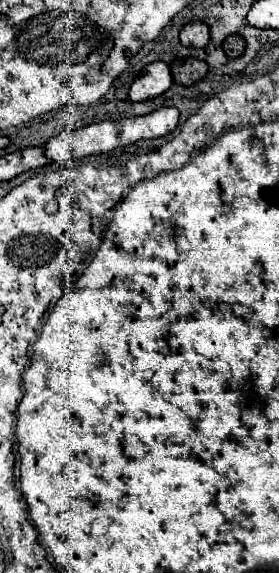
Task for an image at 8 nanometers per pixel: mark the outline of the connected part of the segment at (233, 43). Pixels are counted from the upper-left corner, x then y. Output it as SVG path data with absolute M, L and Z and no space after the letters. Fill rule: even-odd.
M230 35L224 40L222 48L226 49L226 53L228 53L230 59L235 59L244 53L246 43L240 35Z

